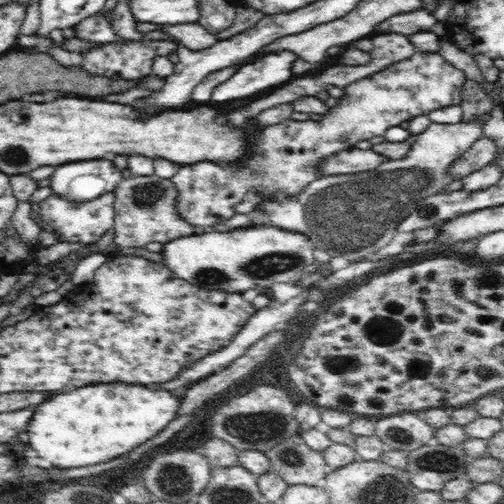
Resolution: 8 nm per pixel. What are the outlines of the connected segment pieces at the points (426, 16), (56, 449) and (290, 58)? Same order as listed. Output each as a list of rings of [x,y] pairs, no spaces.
[[[426,10],[396,14],[376,26],[375,34],[402,34],[416,35],[417,32],[430,31],[430,27],[436,22],[435,16]]]
[[[90,383],[84,388],[58,392],[36,408],[28,424],[30,446],[37,456],[48,458],[52,466],[60,468],[108,462],[158,434],[174,420],[178,406],[178,398],[166,389],[130,383]]]
[[[289,51],[272,52],[268,56],[258,57],[253,63],[241,66],[230,80],[216,86],[212,102],[244,100],[274,90],[278,86],[282,87],[282,84],[296,79],[292,67],[299,58]]]

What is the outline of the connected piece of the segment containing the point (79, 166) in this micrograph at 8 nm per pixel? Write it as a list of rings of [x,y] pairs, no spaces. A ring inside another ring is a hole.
[[[80,160],[80,162],[70,162],[70,164],[62,164],[51,174],[50,187],[53,193],[63,196],[74,202],[84,202],[86,200],[94,200],[104,192],[112,192],[116,185],[123,179],[122,171],[110,160]]]

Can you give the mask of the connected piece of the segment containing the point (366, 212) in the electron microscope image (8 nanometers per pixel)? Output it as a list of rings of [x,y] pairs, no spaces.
[[[476,121],[456,124],[430,123],[421,133],[416,135],[412,143],[412,150],[408,158],[384,162],[375,169],[348,175],[322,176],[313,180],[308,186],[295,197],[286,197],[282,202],[274,199],[257,200],[260,206],[257,208],[262,216],[276,224],[278,228],[288,231],[304,233],[312,242],[319,254],[327,256],[340,256],[341,254],[354,254],[354,252],[374,252],[382,250],[392,240],[392,232],[398,222],[404,216],[408,216],[417,203],[432,194],[442,193],[442,188],[453,180],[448,177],[448,166],[454,163],[464,152],[467,152],[476,142],[482,138],[483,126]]]

